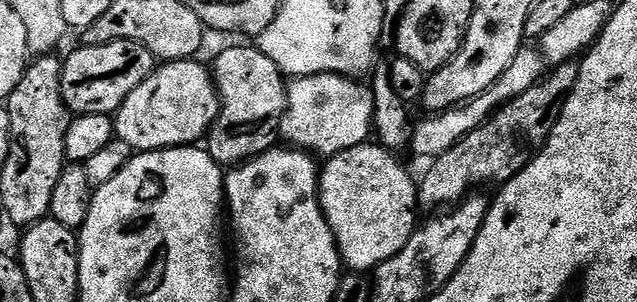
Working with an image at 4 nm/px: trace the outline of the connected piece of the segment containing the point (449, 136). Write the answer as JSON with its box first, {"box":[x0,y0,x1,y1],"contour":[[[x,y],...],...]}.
{"box":[410,45,545,161],"contour":[[[525,45],[520,49],[517,57],[513,57],[509,69],[505,69],[505,73],[501,73],[501,77],[497,77],[497,81],[493,81],[493,85],[489,85],[489,89],[485,89],[485,93],[473,97],[468,103],[458,107],[450,107],[447,111],[428,114],[423,117],[427,119],[421,120],[420,123],[418,120],[411,133],[410,150],[424,155],[424,160],[427,161],[441,157],[441,153],[453,149],[453,145],[457,145],[457,141],[461,141],[461,137],[465,137],[465,133],[473,133],[473,129],[477,129],[486,119],[491,118],[504,103],[521,97],[521,93],[525,93],[525,89],[531,89],[533,85],[542,81],[545,74],[543,57],[536,48],[534,51],[531,47],[534,46]]]}

